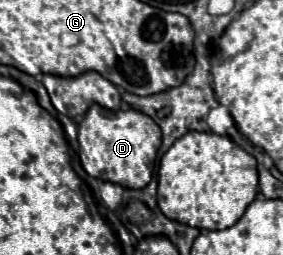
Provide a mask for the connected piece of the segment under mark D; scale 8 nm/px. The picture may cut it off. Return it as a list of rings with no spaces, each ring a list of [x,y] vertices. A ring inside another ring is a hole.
[[[93,104],[79,124],[79,144],[81,164],[89,176],[139,190],[151,182],[157,150],[161,146],[161,130],[151,118],[133,108],[111,112]]]

